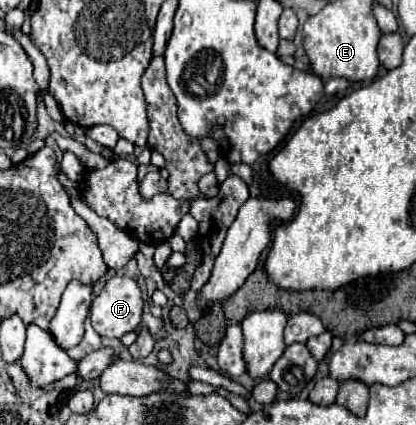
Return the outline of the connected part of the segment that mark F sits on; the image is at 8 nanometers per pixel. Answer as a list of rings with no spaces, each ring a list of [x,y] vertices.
[[[113,276],[91,304],[91,322],[99,336],[121,338],[141,324],[141,290],[133,278]]]

